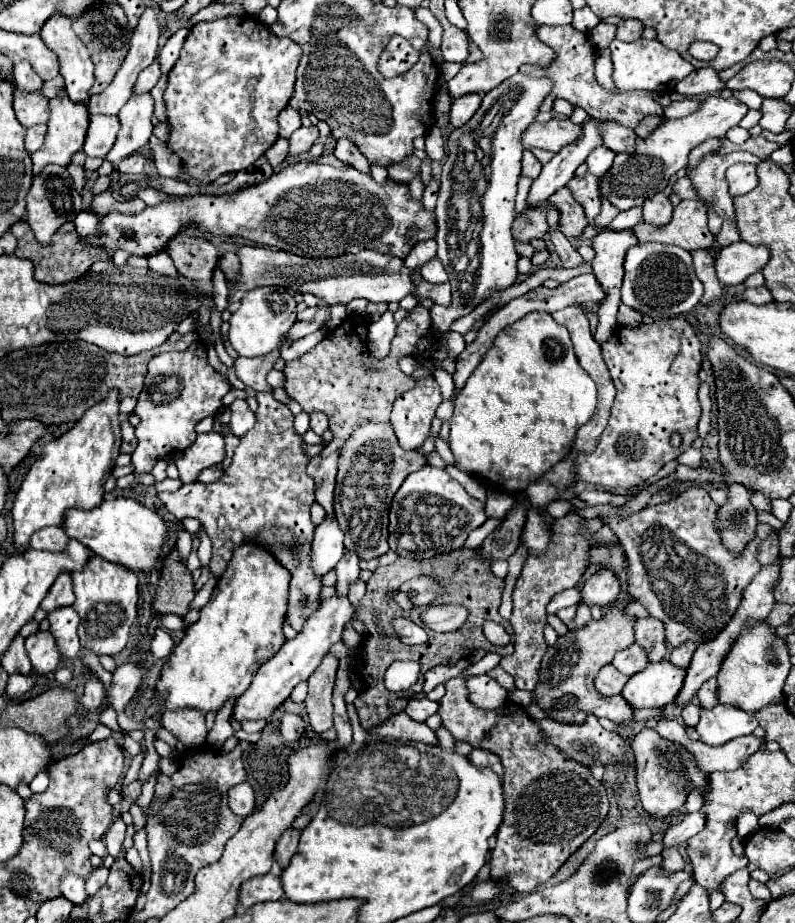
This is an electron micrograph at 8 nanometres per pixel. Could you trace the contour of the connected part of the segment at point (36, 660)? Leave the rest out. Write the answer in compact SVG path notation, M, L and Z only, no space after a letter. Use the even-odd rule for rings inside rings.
M37 632L37 634L29 636L25 640L25 648L27 648L27 654L31 658L33 670L39 676L47 676L49 672L53 672L57 668L61 656L57 652L57 646L55 646L51 632Z

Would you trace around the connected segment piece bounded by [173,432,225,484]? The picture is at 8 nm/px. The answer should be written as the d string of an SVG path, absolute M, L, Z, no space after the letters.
M207 432L207 434L199 434L197 440L183 452L177 452L175 456L175 464L179 468L179 478L183 484L191 484L197 480L197 476L213 466L223 462L225 458L225 442L217 432Z

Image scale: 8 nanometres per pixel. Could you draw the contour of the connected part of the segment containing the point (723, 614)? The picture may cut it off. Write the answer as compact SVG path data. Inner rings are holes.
M693 486L671 502L647 506L625 518L621 518L617 510L617 506L604 504L585 509L573 506L570 512L586 519L599 519L621 540L629 560L627 592L639 600L651 616L665 624L665 636L673 648L685 644L685 640L693 640L695 644L713 640L735 614L745 586L761 570L757 554L761 542L773 534L775 528L759 524L755 538L739 554L729 552L715 526L719 506L701 486ZM635 522L641 524L639 532L633 528Z

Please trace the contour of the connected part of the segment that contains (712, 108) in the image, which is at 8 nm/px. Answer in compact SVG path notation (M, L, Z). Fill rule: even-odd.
M707 96L701 104L701 108L695 114L689 114L685 118L667 120L661 124L655 132L651 132L647 138L637 140L637 152L631 154L617 154L611 176L607 174L601 180L601 198L609 198L619 210L629 210L633 206L641 206L645 198L665 190L669 178L677 174L681 168L687 166L689 152L709 140L709 138L723 138L725 132L741 122L741 118L747 114L747 106L739 102L737 98L721 98L721 96Z

